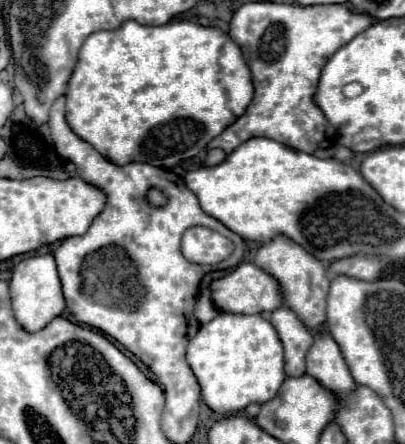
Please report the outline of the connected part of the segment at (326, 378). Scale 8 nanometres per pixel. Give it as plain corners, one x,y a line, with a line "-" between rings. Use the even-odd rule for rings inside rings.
326,331
314,335
314,343
306,353
306,373
332,389
340,399
356,387
338,343

